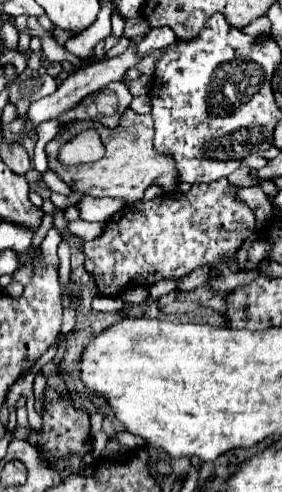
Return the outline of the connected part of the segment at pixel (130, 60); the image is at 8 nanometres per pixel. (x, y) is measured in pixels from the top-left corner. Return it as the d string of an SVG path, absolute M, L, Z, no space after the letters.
M130 39L130 45L128 45L128 49L126 49L122 55L118 55L118 57L114 57L114 59L104 59L104 61L96 61L96 63L90 63L90 65L80 67L80 69L74 71L72 75L68 75L68 77L58 85L58 89L56 89L52 95L48 95L48 97L44 97L44 99L40 99L40 101L34 101L34 103L30 105L30 109L28 109L28 119L26 119L26 123L24 123L24 133L22 133L20 137L16 137L16 143L24 143L26 137L36 135L36 125L40 125L40 123L44 123L44 121L50 121L50 119L58 119L62 113L74 109L84 97L88 97L88 95L92 95L92 93L98 93L100 89L106 89L112 81L122 81L124 75L126 75L126 71L132 69L132 67L136 67L136 69L140 71L140 75L150 75L150 77L152 77L152 75L154 75L154 69L156 69L156 59L160 59L160 55L164 55L164 51L166 51L166 49L152 51L152 55L144 55L144 59L140 59L140 55L136 55L136 41Z

